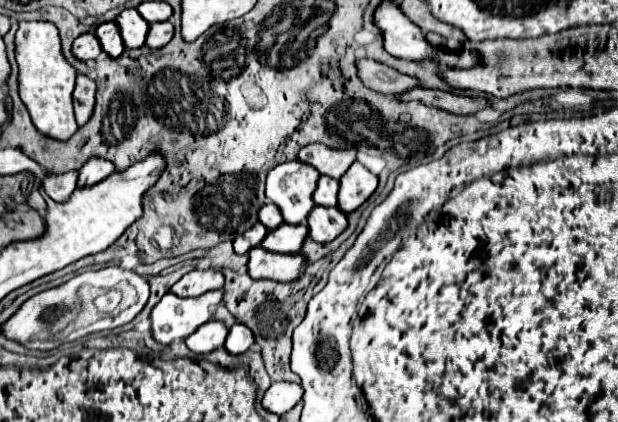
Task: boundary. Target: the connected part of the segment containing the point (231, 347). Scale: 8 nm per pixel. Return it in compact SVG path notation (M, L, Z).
M234 324L226 336L226 342L224 342L224 348L230 352L230 354L242 354L246 352L250 346L254 344L254 336L252 332L242 326L242 324Z

